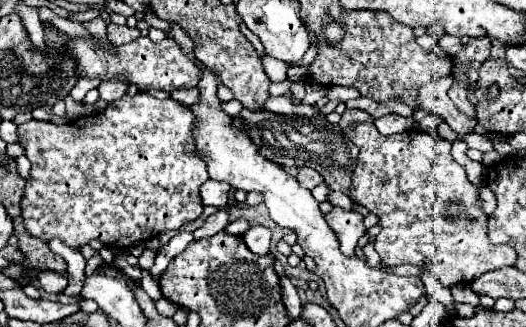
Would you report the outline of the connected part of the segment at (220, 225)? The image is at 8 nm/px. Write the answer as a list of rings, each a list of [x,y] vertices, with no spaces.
[[[217,210],[215,214],[211,214],[211,216],[203,222],[203,226],[201,226],[201,228],[197,228],[197,230],[193,232],[193,236],[195,236],[195,240],[211,238],[213,234],[221,232],[227,224],[229,224],[229,214],[227,214],[225,210]]]

